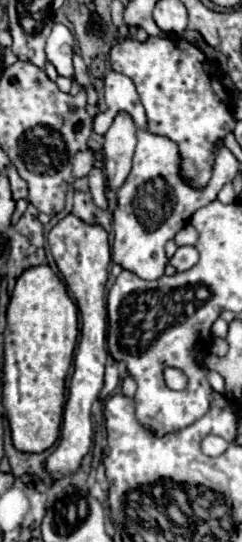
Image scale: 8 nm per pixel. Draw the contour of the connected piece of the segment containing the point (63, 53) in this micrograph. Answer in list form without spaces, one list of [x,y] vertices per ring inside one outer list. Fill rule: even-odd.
[[[54,25],[48,43],[46,43],[46,55],[48,61],[56,67],[58,75],[72,79],[74,67],[72,67],[72,55],[74,55],[74,35],[66,25]]]

